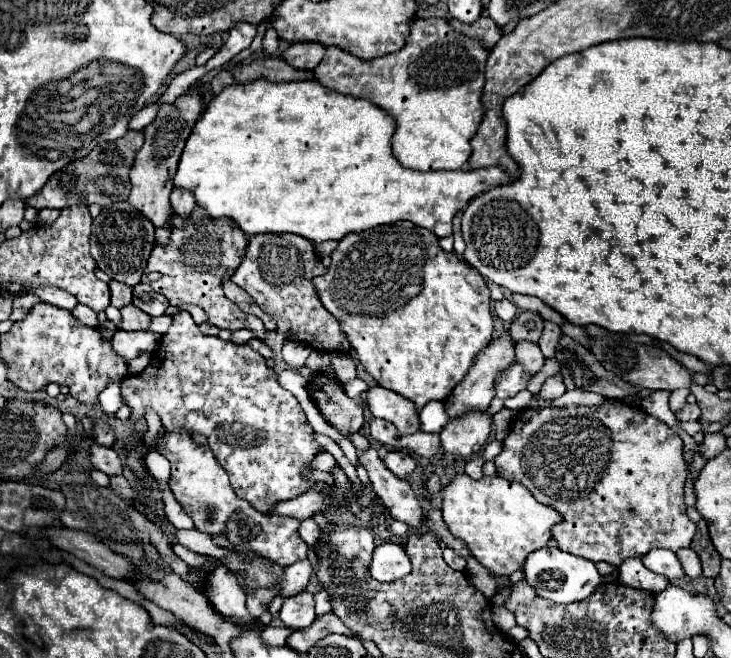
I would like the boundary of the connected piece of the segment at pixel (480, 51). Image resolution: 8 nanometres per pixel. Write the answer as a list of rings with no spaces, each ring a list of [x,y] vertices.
[[[416,18],[410,24],[408,42],[402,50],[372,60],[360,60],[338,46],[328,46],[322,62],[314,68],[314,76],[320,84],[324,84],[330,90],[352,98],[366,98],[390,116],[394,116],[396,132],[392,136],[392,152],[402,166],[424,172],[460,170],[472,154],[470,138],[476,134],[484,114],[480,92],[484,86],[486,58],[488,50],[484,46],[480,46],[464,34],[454,32],[444,18]]]

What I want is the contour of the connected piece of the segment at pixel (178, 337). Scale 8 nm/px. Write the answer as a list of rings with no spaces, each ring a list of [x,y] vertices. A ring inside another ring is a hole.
[[[188,312],[174,314],[174,322],[162,336],[156,354],[152,354],[150,366],[140,374],[126,376],[120,386],[126,406],[132,410],[132,424],[144,420],[144,414],[150,408],[160,416],[166,432],[204,434],[216,460],[228,472],[234,492],[248,500],[256,510],[268,512],[274,502],[296,498],[312,486],[304,482],[300,474],[320,452],[320,446],[312,438],[312,428],[306,424],[298,400],[276,382],[274,370],[268,368],[266,360],[258,352],[254,352],[248,344],[234,344],[232,340],[202,334]]]

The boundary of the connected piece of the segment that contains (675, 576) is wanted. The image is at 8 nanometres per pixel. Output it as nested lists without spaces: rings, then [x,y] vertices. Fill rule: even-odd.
[[[660,548],[652,550],[642,558],[642,564],[648,570],[664,576],[666,580],[684,580],[686,578],[682,564],[672,550],[660,550]]]

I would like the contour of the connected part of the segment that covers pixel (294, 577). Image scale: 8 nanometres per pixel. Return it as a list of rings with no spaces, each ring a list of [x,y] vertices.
[[[300,560],[300,562],[294,562],[292,566],[288,566],[284,582],[280,586],[282,596],[288,598],[288,596],[294,596],[294,594],[302,592],[306,588],[310,576],[312,576],[312,566],[310,566],[308,560]]]

